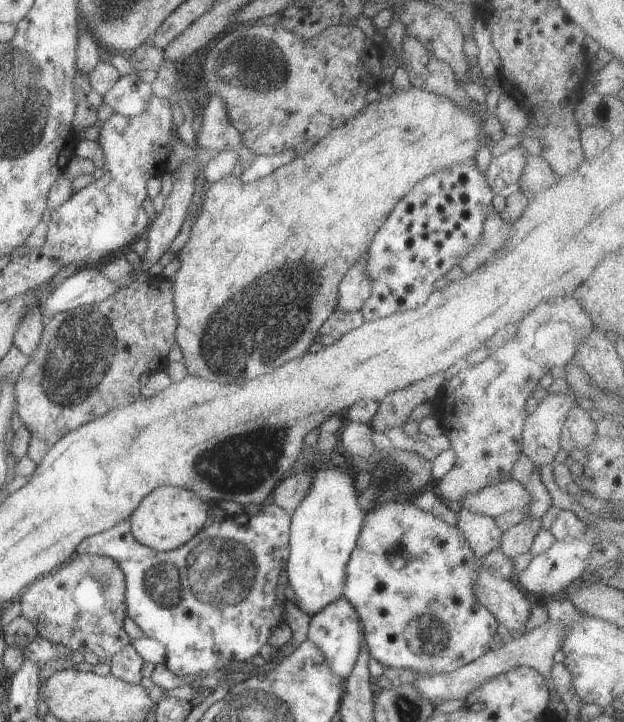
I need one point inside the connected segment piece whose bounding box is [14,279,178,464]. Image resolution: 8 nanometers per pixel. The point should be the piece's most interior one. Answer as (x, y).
(90, 359)

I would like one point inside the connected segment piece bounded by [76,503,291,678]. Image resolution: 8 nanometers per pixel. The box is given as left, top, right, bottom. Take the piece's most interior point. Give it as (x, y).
(198, 637)

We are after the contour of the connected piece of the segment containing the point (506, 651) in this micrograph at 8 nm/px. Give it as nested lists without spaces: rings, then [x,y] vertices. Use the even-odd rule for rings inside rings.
[[[547,622],[541,626],[538,626],[526,634],[519,636],[518,638],[509,638],[506,643],[501,647],[491,648],[489,651],[484,653],[482,656],[479,656],[476,660],[469,662],[467,665],[464,665],[462,668],[459,668],[455,671],[441,672],[432,674],[432,676],[425,677],[423,679],[418,679],[414,681],[414,688],[422,694],[422,698],[426,698],[428,702],[444,702],[447,700],[465,700],[466,696],[472,692],[475,688],[478,688],[481,684],[484,684],[490,678],[504,674],[512,668],[518,668],[518,666],[526,666],[533,668],[540,672],[544,678],[550,679],[551,674],[550,670],[553,664],[554,654],[562,648],[562,640],[566,636],[566,628],[570,626],[564,626],[564,624],[558,624],[558,622]]]

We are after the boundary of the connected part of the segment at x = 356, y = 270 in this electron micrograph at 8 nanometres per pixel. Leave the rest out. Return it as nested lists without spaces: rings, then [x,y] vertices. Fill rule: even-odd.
[[[366,257],[360,258],[339,284],[336,309],[350,314],[360,311],[371,295],[372,280],[366,272]]]

